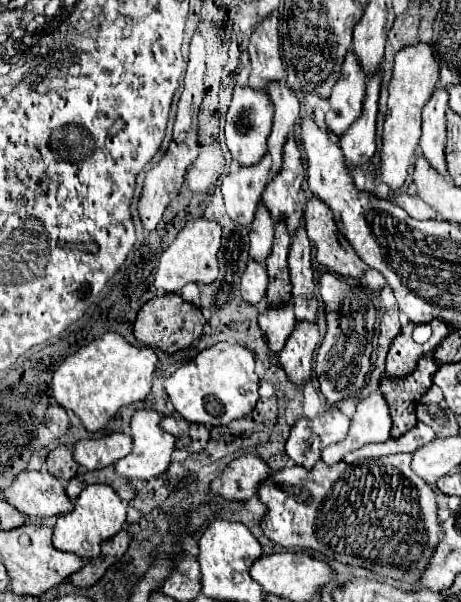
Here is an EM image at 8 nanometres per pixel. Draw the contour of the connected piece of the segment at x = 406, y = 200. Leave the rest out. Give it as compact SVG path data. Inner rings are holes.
M396 194L394 202L404 208L408 212L408 216L416 218L416 220L430 220L436 216L436 212L418 196L410 196L410 194Z

